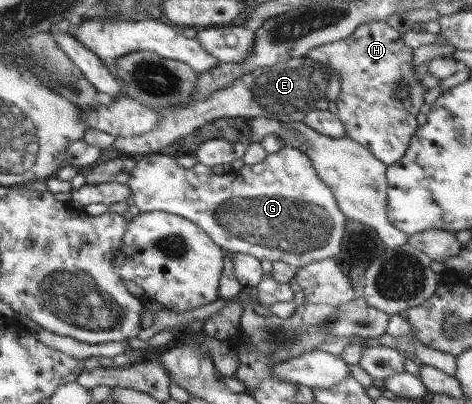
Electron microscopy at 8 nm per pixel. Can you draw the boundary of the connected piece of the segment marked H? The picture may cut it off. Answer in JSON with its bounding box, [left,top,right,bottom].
[307,20,429,166]

